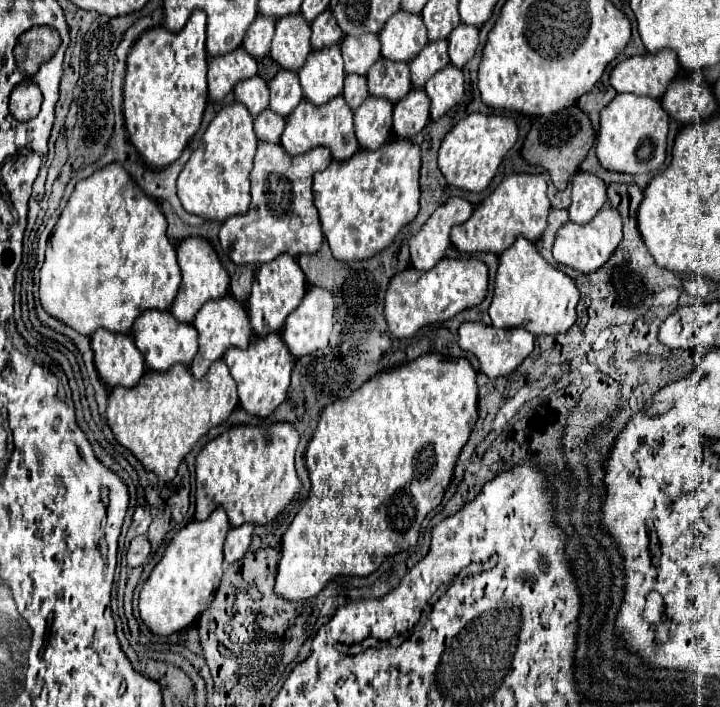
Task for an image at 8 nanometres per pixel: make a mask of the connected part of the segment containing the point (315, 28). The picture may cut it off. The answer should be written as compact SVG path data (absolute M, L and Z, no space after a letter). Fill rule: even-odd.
M329 9L323 11L323 15L319 15L311 23L311 47L315 51L339 45L341 39L343 39L343 33L341 33L339 25L335 23L335 17L331 15Z

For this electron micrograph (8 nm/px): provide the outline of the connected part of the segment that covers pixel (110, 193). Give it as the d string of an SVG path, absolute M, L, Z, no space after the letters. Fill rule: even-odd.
M111 163L91 177L79 181L71 193L67 207L55 223L51 247L47 247L41 267L39 299L41 307L55 319L63 321L81 335L93 335L99 327L129 333L133 321L147 309L167 311L177 295L181 271L177 265L175 247L167 239L167 221L159 205L141 191L141 187L119 165Z

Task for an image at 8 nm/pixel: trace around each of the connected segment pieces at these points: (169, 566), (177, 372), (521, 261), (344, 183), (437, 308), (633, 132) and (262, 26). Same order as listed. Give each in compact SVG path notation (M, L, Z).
M217 507L209 519L191 521L173 537L139 593L139 615L151 633L165 637L181 631L193 625L201 611L209 607L223 575L223 543L229 529L223 507Z
M223 359L215 361L203 379L195 379L185 365L169 371L147 371L131 389L115 387L109 393L107 423L123 447L127 447L139 463L163 481L177 475L177 467L193 445L219 423L227 421L237 407L235 381L231 379Z
M523 237L499 255L499 269L495 279L493 301L489 315L493 327L525 327L533 335L565 333L577 321L577 303L581 295L575 283L559 269L547 265L535 245Z
M397 139L389 141L377 151L357 151L351 159L331 165L325 171L319 171L313 177L313 197L319 211L323 235L329 241L331 253L337 261L363 261L383 249L387 249L397 233L411 223L419 213L419 169L421 169L421 151L415 143Z
M441 259L431 271L415 271L409 267L391 279L385 295L385 319L389 331L393 337L403 339L411 337L425 325L443 323L459 311L479 305L487 295L487 285L487 265L477 259Z
M617 95L601 111L601 129L597 135L595 153L603 169L617 173L649 173L663 165L667 153L667 127L669 115L659 101L651 97Z
M257 15L257 19L247 29L247 35L243 39L243 49L255 59L265 57L271 47L273 31L275 31L275 21L271 17Z

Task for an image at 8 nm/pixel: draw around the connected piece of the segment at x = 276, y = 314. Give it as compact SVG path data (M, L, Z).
M279 255L279 259L261 265L249 297L249 321L253 331L259 337L267 337L273 331L281 333L287 315L299 307L305 291L307 291L307 281L303 279L303 271L299 269L297 261L291 255Z

